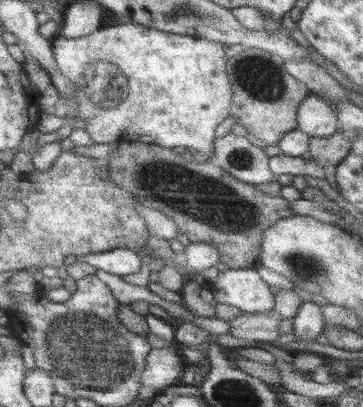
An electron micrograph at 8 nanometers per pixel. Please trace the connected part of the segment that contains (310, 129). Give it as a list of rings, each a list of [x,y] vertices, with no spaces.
[[[312,93],[300,107],[298,113],[300,131],[311,138],[330,137],[340,130],[340,121],[336,110],[330,103]]]

